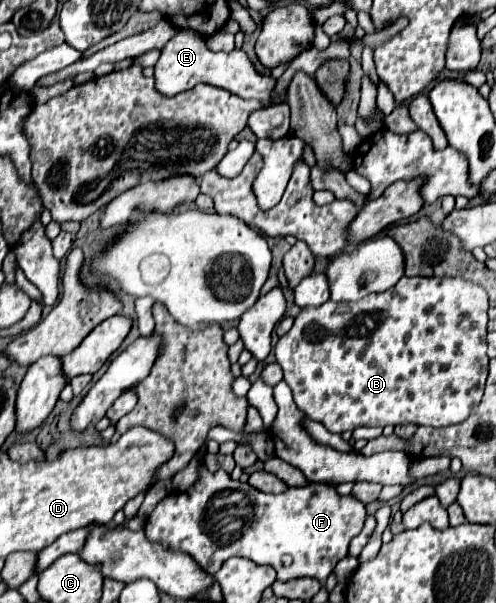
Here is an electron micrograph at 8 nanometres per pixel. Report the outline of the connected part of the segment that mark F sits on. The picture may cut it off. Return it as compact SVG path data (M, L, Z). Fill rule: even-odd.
M199 459L199 479L187 491L171 491L147 517L145 535L167 549L189 553L207 573L215 575L229 557L247 557L257 565L273 565L277 579L315 577L321 583L337 561L347 555L349 543L361 533L367 509L353 495L339 495L325 483L289 487L273 495L235 481L227 471L211 473Z

